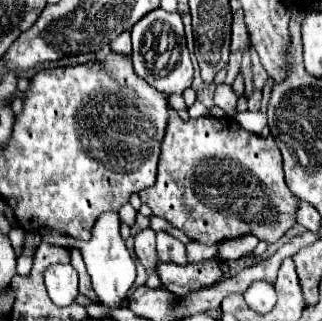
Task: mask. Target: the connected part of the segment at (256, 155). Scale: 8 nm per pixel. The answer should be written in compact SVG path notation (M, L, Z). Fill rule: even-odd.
M173 110L161 146L157 182L155 186L141 190L139 196L153 210L155 216L165 218L173 228L185 232L191 240L197 240L205 246L213 246L223 240L241 238L247 234L253 234L267 244L273 244L289 228L297 224L295 220L297 198L289 192L285 184L283 162L277 142L273 140L273 136L261 138L257 134L243 130L231 116L229 118L203 116L183 122L179 114Z

